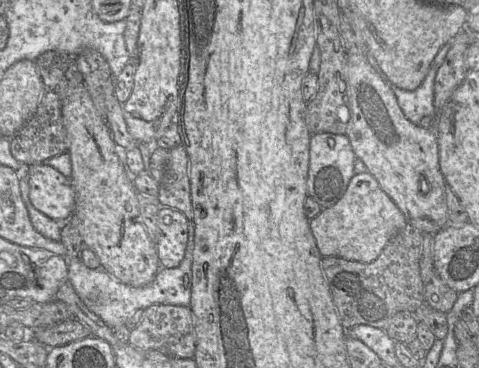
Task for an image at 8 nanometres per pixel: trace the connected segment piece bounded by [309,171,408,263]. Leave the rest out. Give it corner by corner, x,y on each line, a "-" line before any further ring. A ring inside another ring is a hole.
368,171
355,174
351,178
342,198
333,206
324,209
309,222
311,232
322,257
336,256
346,260
364,263
374,261
381,254
390,239
403,229
407,223
404,214
381,189
376,178

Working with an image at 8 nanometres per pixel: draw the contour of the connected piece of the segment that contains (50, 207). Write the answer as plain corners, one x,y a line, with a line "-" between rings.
45,164
29,165
29,198
32,205
53,220
75,214
76,195
70,177

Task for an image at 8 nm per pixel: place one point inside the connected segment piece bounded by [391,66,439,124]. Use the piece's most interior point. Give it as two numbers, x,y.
415,105

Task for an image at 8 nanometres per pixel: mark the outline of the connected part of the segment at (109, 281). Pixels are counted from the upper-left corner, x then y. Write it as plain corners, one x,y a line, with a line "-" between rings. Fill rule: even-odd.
188,220
188,242
181,263
175,268
161,268
154,279
142,287
133,287
118,281
104,269
88,268
81,260
72,259
68,265
68,281
85,304
105,324
112,329
125,325
138,310
154,304
190,306
192,289
192,260
194,249
194,222

